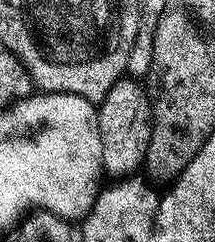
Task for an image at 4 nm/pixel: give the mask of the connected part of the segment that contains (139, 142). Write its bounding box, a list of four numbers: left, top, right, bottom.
[96,77,152,177]

